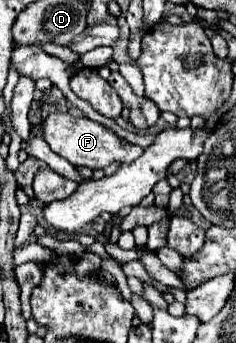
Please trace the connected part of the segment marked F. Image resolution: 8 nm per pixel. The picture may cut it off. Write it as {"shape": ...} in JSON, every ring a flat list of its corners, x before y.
{"shape":[[53,112,45,118,43,122,43,132,45,132,45,140,51,146,53,152,57,152,59,156,63,156,65,160,69,160,73,166,89,166,89,168,107,168,109,164,125,164,125,162,133,162,135,158,139,158,143,154,143,148,137,144,131,144,129,140,117,136,113,130,105,128,99,122,93,122,85,116,77,118,71,114,59,114]]}

